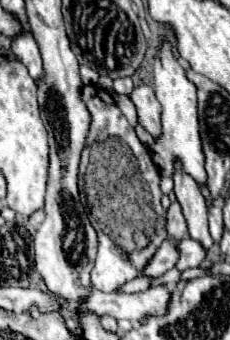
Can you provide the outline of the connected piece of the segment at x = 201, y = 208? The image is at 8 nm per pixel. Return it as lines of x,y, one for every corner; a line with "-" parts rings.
175,160
173,180
175,180
175,196
183,204
183,214
187,216
189,236
199,240
205,248
211,248
213,240
211,240
209,228
207,228
205,198
203,198
199,186
197,186
197,182
187,172
183,172
183,166
181,166
179,160

